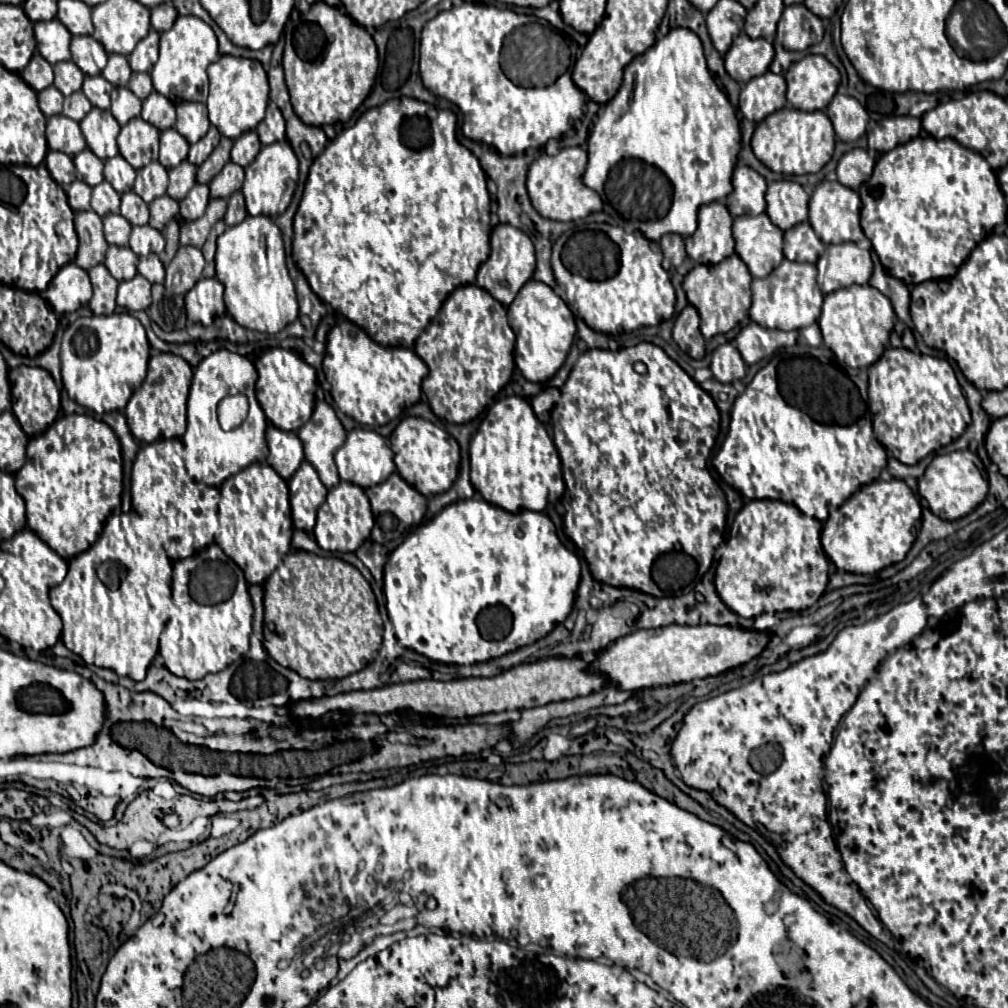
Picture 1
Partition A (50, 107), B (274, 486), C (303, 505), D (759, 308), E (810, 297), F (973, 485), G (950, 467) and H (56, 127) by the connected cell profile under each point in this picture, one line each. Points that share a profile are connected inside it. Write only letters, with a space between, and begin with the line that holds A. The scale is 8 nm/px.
A
B
C
D E
F G
H

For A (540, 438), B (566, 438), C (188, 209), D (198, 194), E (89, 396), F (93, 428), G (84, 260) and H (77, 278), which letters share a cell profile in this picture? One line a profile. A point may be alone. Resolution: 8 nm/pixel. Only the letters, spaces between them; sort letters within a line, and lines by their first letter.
A
B
C D
E
F
G
H

